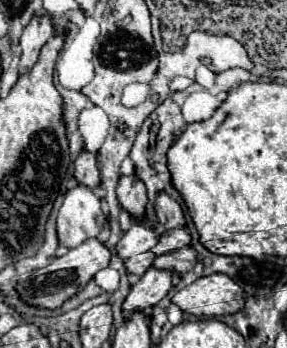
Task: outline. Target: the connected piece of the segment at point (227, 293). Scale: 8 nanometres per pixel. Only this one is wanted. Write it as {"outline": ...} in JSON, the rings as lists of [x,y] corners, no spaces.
{"outline":[[[210,274],[178,290],[172,302],[194,316],[224,316],[244,308],[244,290],[226,274]]]}

